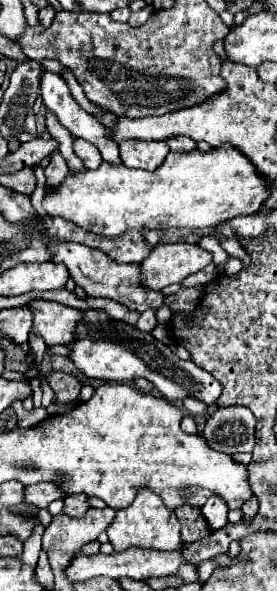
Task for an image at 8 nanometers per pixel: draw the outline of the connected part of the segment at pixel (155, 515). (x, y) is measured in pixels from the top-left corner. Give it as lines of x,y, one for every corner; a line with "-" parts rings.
141,488
135,496
135,500
123,508
117,510
115,520
107,528
109,542
117,552
123,552
131,546
135,548
153,548
153,550
179,550
181,548
181,538
179,538
181,524
175,516
173,510
169,510
155,492
149,492
149,488

